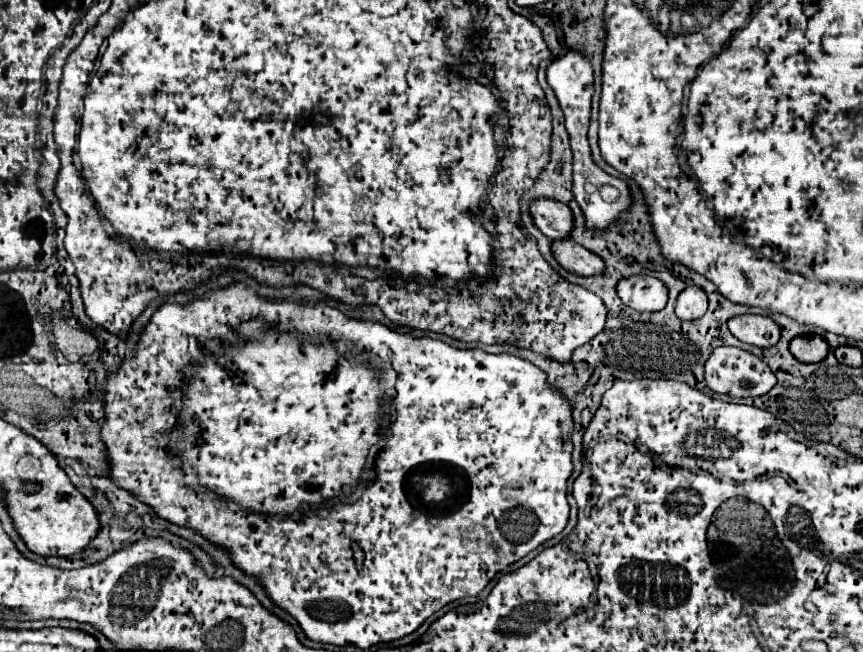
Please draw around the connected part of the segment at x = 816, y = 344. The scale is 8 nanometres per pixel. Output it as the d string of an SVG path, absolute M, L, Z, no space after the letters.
M797 335L789 349L801 363L819 363L827 357L829 343L819 335Z

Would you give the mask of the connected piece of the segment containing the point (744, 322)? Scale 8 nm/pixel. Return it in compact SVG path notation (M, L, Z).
M739 315L729 319L729 331L743 343L755 347L773 347L781 337L781 327L771 317Z

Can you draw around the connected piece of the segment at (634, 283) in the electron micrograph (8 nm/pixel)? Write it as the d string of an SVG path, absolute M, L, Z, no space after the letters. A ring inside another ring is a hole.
M631 275L617 285L619 299L635 311L661 311L667 303L667 287L649 275Z

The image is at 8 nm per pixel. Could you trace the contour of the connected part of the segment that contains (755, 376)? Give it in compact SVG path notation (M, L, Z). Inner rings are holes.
M717 347L711 357L705 363L705 381L707 387L715 393L723 393L735 399L741 397L759 397L769 393L775 387L775 375L773 371L767 367L767 363L763 363L759 357L755 357L749 351L737 349L737 347Z

